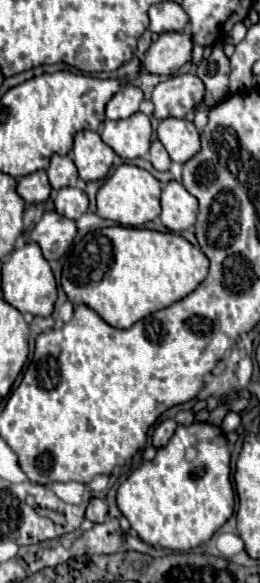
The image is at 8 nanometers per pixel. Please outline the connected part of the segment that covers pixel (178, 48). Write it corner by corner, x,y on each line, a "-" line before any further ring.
161,33
145,53
143,67
157,75
175,75
181,65
191,61
193,37
191,33

